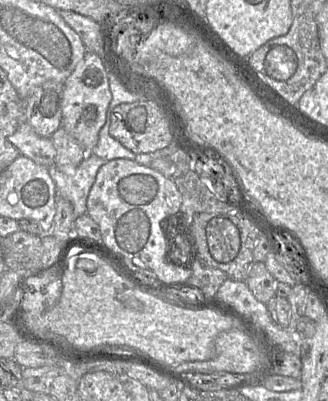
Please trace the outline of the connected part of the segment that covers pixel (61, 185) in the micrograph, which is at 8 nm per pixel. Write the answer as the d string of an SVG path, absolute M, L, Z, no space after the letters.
M87 153L74 171L62 171L56 164L48 167L56 185L57 198L64 198L72 204L75 220L87 212L89 192L98 170L105 162L95 154Z

